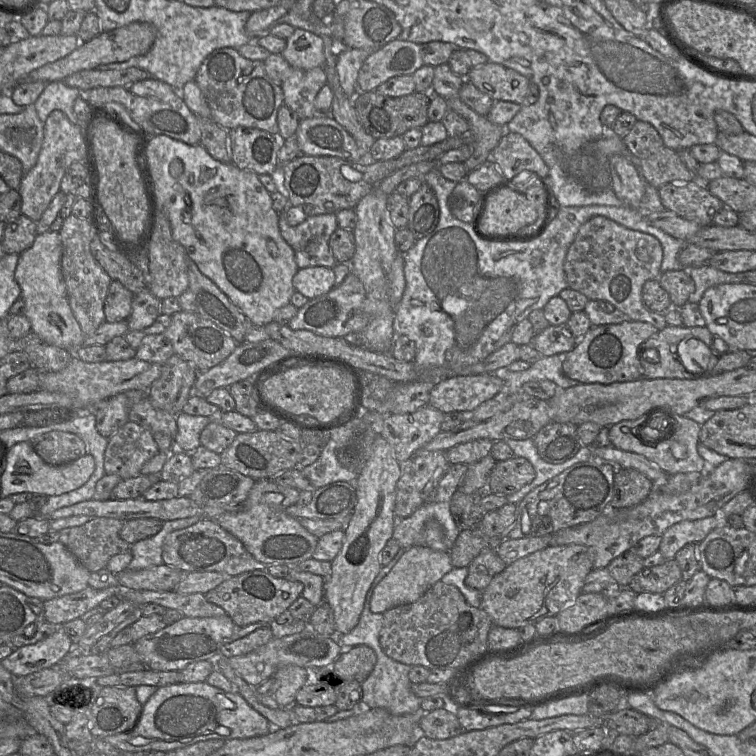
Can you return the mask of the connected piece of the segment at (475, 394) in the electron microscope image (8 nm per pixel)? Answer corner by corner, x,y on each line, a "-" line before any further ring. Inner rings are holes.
493,374
454,376
436,383
428,405
444,414
470,414
482,403
498,395
502,387
503,381

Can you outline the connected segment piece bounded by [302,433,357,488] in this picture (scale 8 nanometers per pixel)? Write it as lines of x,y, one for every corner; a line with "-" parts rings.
331,433
328,442
321,448
319,458
311,465
302,468
302,473
309,480
312,488
320,488
337,481
354,483
355,487
355,479
357,477
356,472
349,470
339,462
336,442
331,438

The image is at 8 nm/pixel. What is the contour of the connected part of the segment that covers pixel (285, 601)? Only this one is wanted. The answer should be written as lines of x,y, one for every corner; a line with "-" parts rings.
252,570
229,579
210,590
205,598
223,608
238,627
257,622
270,623
278,615
287,611
289,606
302,595
303,584
292,579
278,578
266,570

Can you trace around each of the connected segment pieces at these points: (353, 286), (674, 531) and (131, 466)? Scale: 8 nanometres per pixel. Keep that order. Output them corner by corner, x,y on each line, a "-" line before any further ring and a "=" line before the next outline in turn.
349,273
342,284
298,308
288,326
293,330
309,330
325,337
344,337
360,333
369,323
369,315
363,311
365,298
366,292
362,282
356,275
=
721,510
717,516
677,522
662,534
658,552
660,552
666,560
674,559
676,553
681,548
687,544
697,544
701,542
721,523
726,523
721,519
=
128,421
108,438
104,453
106,474
116,474
121,479
130,479
141,475
143,465
159,452
153,434
141,425

